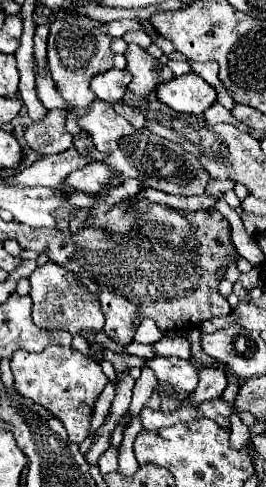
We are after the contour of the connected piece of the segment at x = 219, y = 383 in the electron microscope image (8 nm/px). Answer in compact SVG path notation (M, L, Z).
M207 366L201 368L199 372L199 384L193 392L193 406L197 406L203 400L211 400L223 394L227 386L227 378L225 378L225 370L219 366Z

